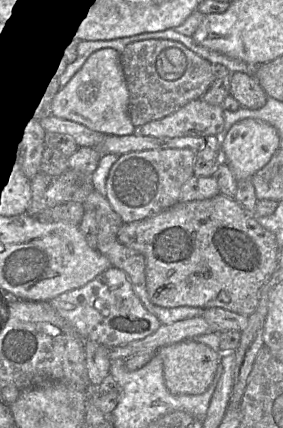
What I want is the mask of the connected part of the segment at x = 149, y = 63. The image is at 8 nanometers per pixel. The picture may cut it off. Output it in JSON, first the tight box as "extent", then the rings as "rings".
{"extent":[120,39,216,127],"rings":[[[167,39],[129,43],[120,53],[128,92],[128,114],[134,127],[169,116],[192,100],[202,98],[216,79],[212,63],[183,44]]]}

